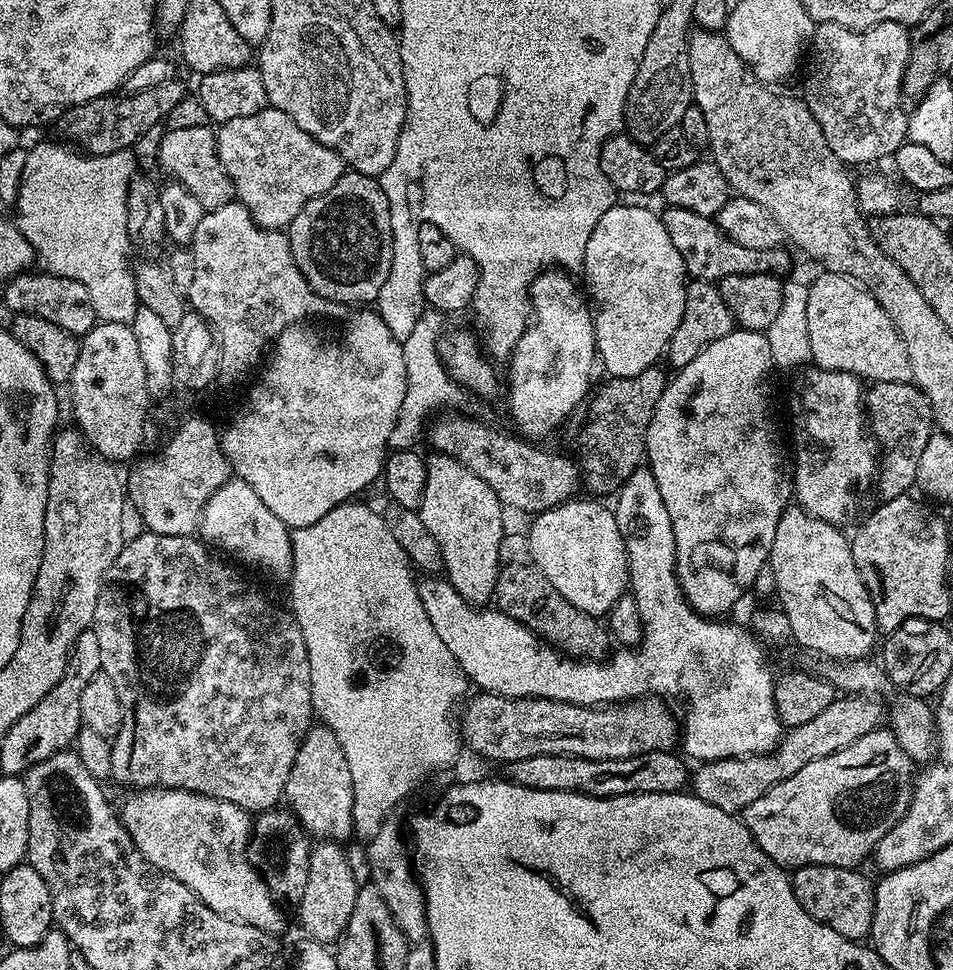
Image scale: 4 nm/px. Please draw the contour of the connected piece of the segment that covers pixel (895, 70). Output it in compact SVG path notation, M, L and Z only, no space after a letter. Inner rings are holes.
M882 22L859 30L837 24L815 25L802 99L822 126L830 150L845 166L891 157L905 143L909 113L900 91L909 51L910 32L902 24Z

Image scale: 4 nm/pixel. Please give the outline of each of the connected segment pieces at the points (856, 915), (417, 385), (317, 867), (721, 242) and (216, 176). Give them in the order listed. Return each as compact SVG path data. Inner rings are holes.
M807 864L795 869L790 878L795 897L811 917L857 942L863 941L871 933L876 901L871 879L859 872L851 868Z
M408 338L403 341L408 385L406 386L406 398L402 398L402 410L398 414L396 425L394 430L390 430L388 447L392 450L411 449L415 445L412 443L419 436L421 439L429 417L437 410L444 410L449 406L459 405L456 403L459 402L460 395L462 395L460 385L448 375L447 367L438 351L437 345L435 343L423 344L422 341L415 340Z
M320 842L313 847L310 870L306 874L306 890L298 894L298 901L300 900L299 927L304 928L307 932L312 932L312 940L325 946L339 941L340 937L344 935L346 926L350 922L350 914L354 914L354 902L356 901L358 881L356 881L355 874L352 873L352 864L348 861L347 854L340 848L343 847L336 842Z
M665 207L662 219L666 226L666 234L670 234L670 242L684 263L685 273L693 280L710 280L719 282L730 274L766 274L772 273L781 278L787 277L792 268L792 256L784 246L768 250L754 250L750 246L738 246L720 227L714 223L713 217L703 216L693 210Z
M208 126L194 129L168 128L165 133L160 140L160 164L169 172L168 176L194 194L205 210L229 203L234 196L232 178L216 153L213 129Z

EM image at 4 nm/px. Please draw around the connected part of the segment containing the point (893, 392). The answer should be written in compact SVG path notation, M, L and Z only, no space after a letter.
M876 382L866 392L866 416L870 421L874 440L876 436L877 442L884 447L884 456L882 452L882 459L878 464L878 484L880 480L881 497L884 500L892 500L896 496L911 493L916 482L922 450L925 449L927 439L934 431L934 425L929 416L927 398L911 382Z

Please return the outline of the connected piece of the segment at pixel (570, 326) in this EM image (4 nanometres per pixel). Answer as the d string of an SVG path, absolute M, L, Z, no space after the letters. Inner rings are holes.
M555 266L537 274L530 285L532 321L525 327L510 357L508 408L513 422L521 428L519 431L526 432L524 434L530 438L535 432L550 431L580 403L585 403L592 367L598 364L593 309L581 285L579 288L568 276L571 275L567 271Z

